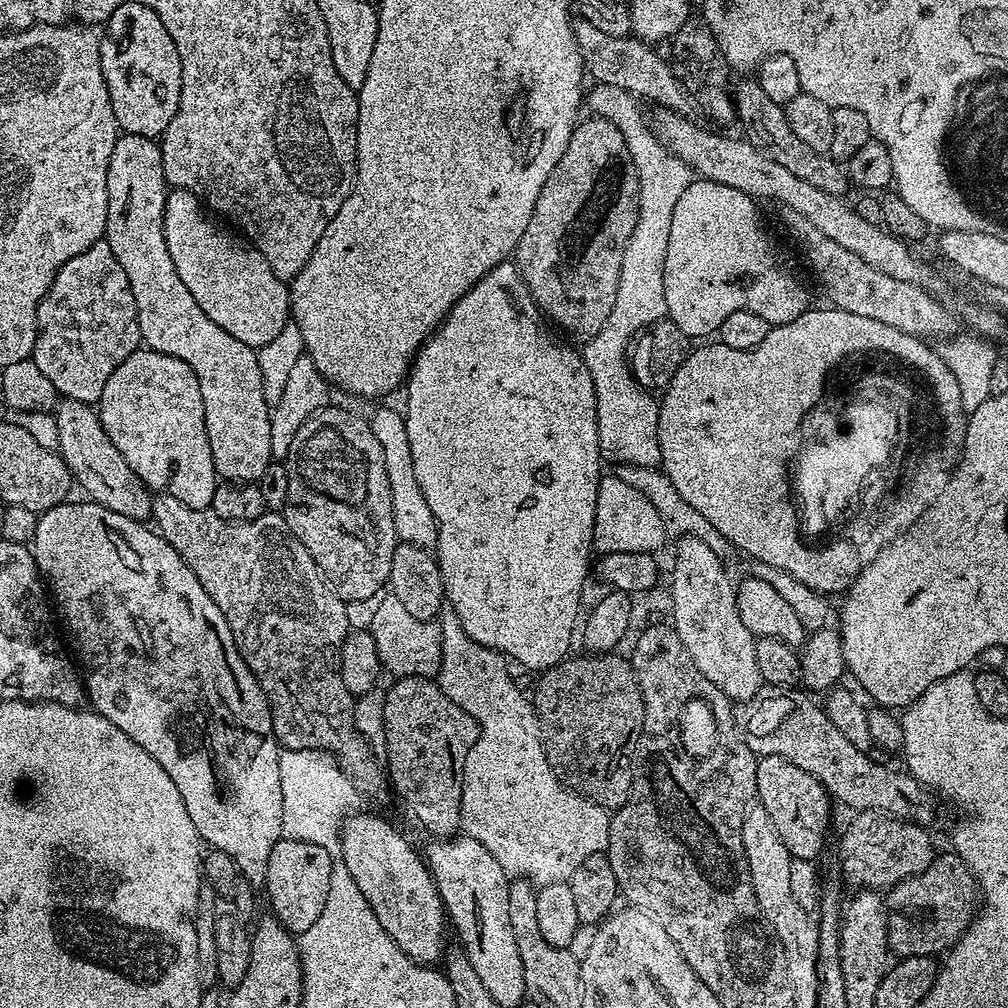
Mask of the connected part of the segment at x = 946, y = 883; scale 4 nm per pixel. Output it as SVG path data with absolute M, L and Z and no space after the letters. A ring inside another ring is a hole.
M947 851L933 858L922 874L887 889L888 947L897 957L935 957L936 952L947 953L976 919L982 900L980 885L962 857L955 851Z

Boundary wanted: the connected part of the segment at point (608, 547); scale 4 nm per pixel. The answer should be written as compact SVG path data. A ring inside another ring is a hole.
M614 474L601 475L598 480L598 502L594 510L592 547L597 553L651 552L655 553L666 541L664 523L658 518L650 498Z

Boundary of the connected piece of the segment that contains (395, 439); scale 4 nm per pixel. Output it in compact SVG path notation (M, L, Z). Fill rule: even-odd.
M380 408L370 416L372 433L378 438L378 446L382 446L382 458L386 462L386 478L390 478L390 502L394 506L394 530L397 537L405 544L413 544L419 548L431 549L436 542L436 519L430 514L430 505L426 502L426 494L422 494L422 486L418 486L418 477L414 474L414 458L410 458L410 438L406 435L406 422L399 411L392 408Z

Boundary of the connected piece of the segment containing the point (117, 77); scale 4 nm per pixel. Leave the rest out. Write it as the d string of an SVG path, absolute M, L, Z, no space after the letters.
M142 2L118 6L102 28L100 61L117 129L124 134L163 136L178 110L182 65L176 43L162 26L162 18Z

